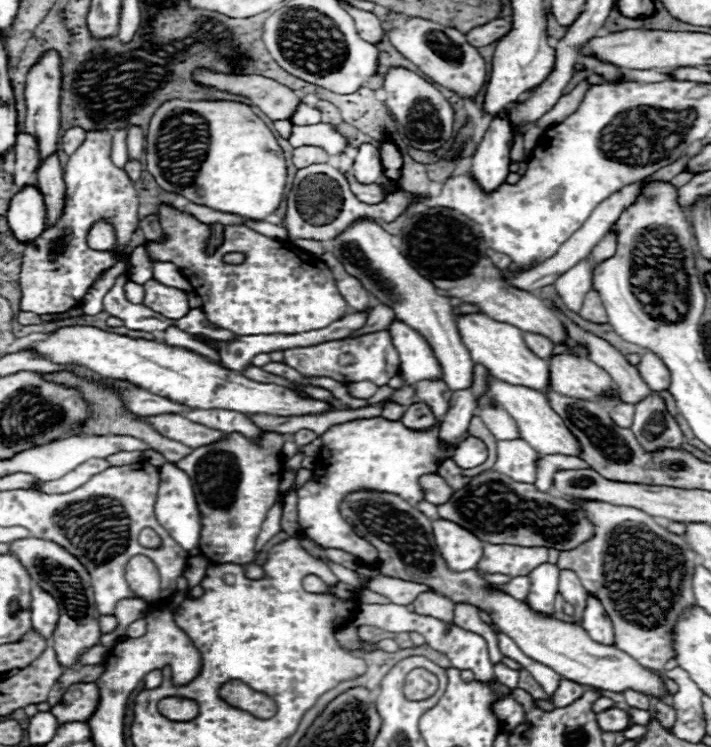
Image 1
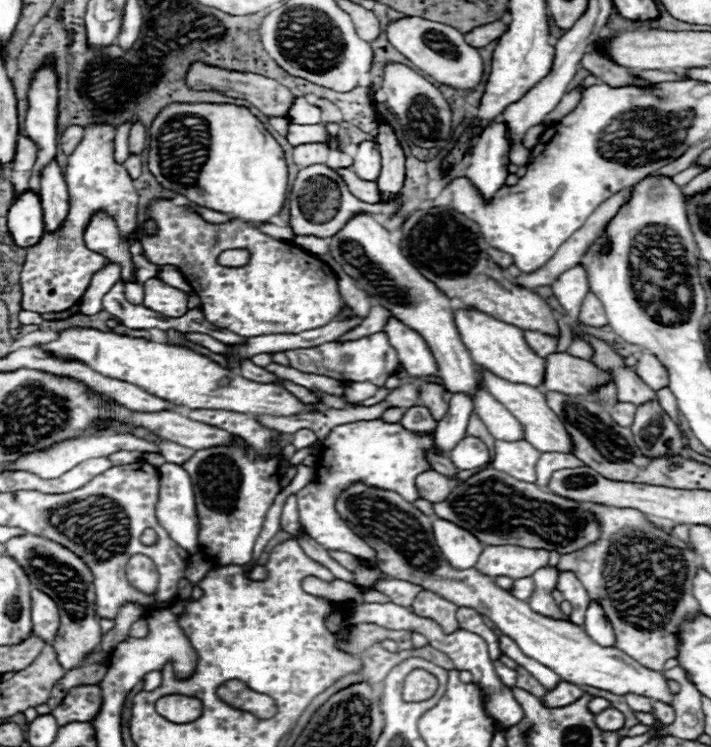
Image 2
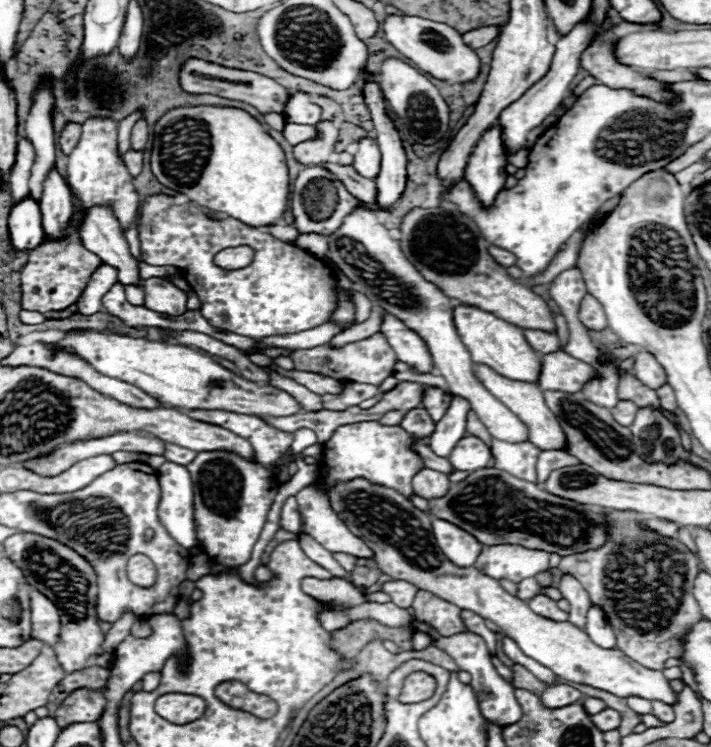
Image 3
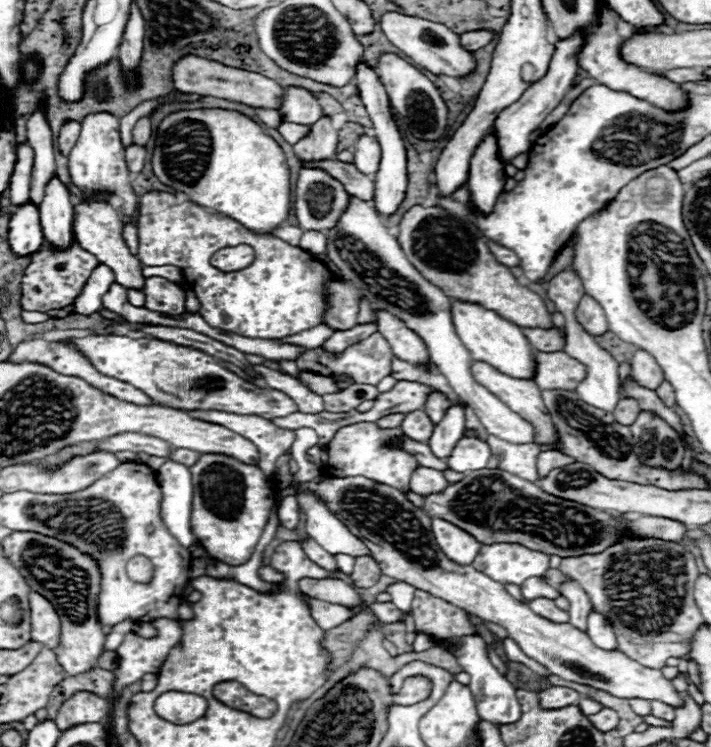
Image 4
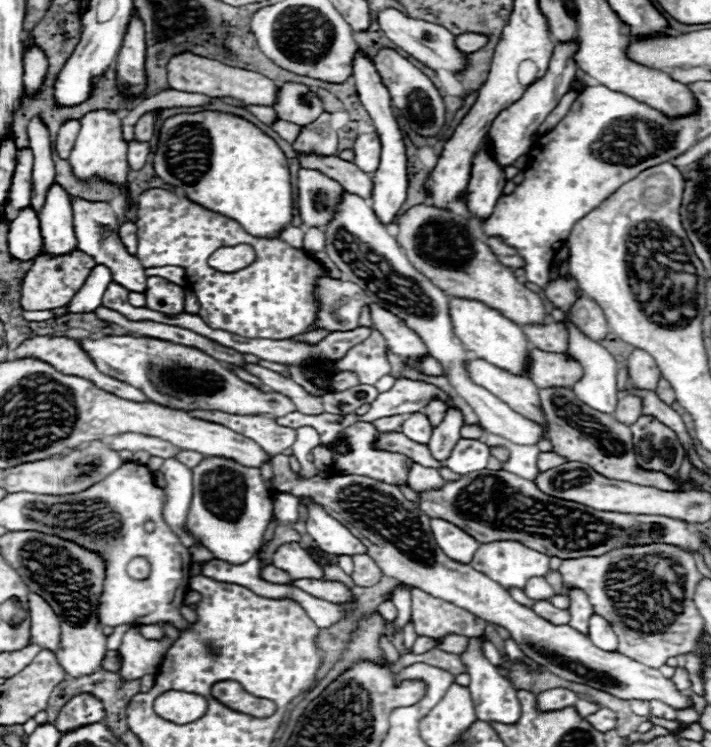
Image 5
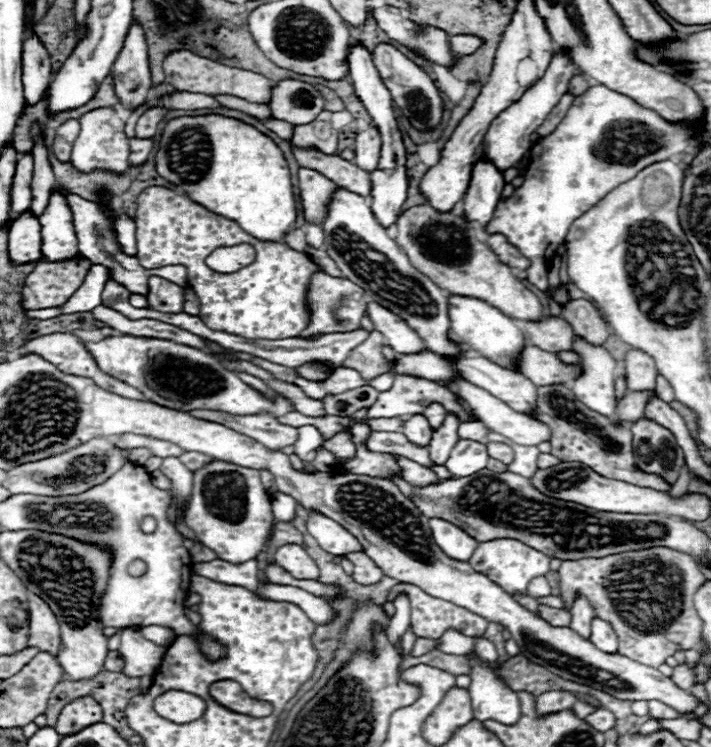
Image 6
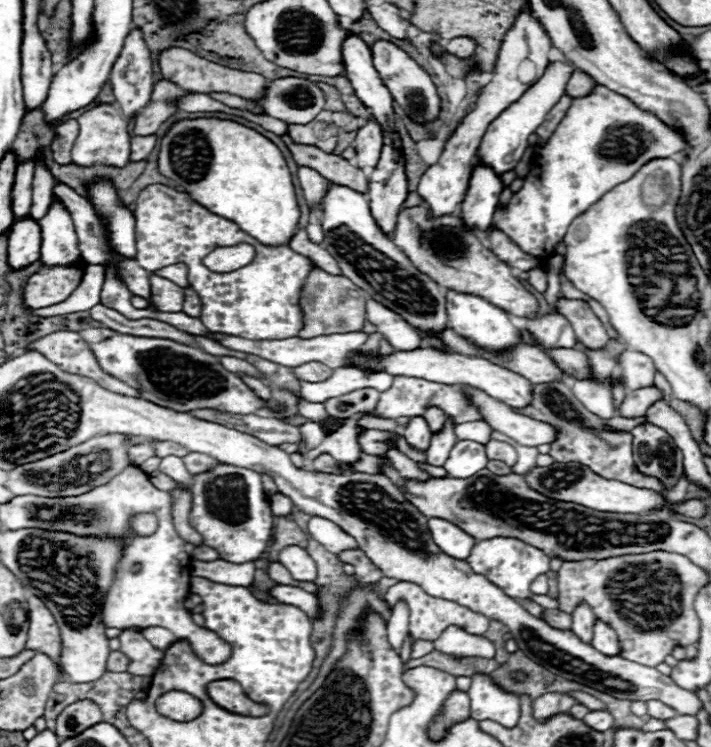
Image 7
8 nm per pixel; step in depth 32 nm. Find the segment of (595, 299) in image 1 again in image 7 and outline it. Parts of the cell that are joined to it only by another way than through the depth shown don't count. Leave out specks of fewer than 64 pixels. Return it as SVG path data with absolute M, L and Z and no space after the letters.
M560 298L556 302L556 306L558 306L558 312L572 324L572 328L576 332L576 338L584 346L588 346L592 350L606 346L606 342L608 342L606 328L602 326L602 322L592 312L592 308L590 308L590 304L586 300Z

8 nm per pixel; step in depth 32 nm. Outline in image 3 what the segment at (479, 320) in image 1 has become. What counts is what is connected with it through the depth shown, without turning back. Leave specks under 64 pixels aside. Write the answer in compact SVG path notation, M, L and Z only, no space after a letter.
M456 306L454 324L460 340L468 348L474 362L488 364L494 372L498 372L504 378L538 384L542 360L536 356L536 352L532 352L532 348L528 348L522 328L516 328L514 324L508 324L496 316L490 316L490 312L478 310L476 306Z

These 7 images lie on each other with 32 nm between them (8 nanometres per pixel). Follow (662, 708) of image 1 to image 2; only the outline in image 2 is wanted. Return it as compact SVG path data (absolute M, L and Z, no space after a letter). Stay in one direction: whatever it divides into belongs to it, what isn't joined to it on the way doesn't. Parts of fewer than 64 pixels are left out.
M654 702L654 710L652 710L654 718L662 724L662 726L670 726L674 722L674 708L670 704L664 702Z

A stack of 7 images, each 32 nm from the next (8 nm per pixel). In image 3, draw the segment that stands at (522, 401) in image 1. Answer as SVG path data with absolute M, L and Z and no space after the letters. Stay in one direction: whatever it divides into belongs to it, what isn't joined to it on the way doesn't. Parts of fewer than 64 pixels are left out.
M474 364L474 372L478 376L478 380L488 388L488 392L492 392L492 396L496 396L504 406L510 408L510 412L514 412L526 426L528 426L528 440L540 448L540 450L566 450L566 436L564 430L560 426L560 422L556 420L556 416L552 414L552 410L546 406L542 390L536 384L522 384L522 382L514 382L514 380L504 380L504 376L496 376L496 372L492 372L492 368L488 366L480 366Z

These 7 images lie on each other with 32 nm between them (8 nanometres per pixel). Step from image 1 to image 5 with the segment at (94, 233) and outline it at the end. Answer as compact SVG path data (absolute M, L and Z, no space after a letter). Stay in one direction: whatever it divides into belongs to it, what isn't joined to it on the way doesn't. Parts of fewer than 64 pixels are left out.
M82 198L72 200L72 210L74 210L74 232L78 238L78 248L82 252L88 252L98 264L104 264L110 268L114 274L114 282L122 284L126 290L132 292L144 292L146 290L146 274L140 264L140 260L132 254L128 254L126 246L122 244L118 236L120 228L120 218L112 210L110 204L106 202L88 202Z

